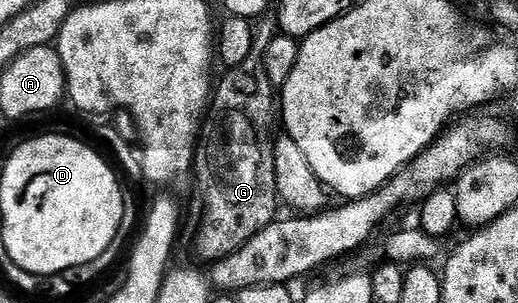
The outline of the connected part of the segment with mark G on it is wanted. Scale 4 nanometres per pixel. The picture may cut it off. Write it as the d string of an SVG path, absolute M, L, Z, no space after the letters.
M264 17L255 24L252 33L252 48L250 49L250 57L246 57L246 61L242 61L242 65L231 68L227 72L228 76L224 80L217 82L214 87L214 94L210 99L210 115L212 111L212 124L207 124L206 129L201 130L194 152L194 176L200 182L200 195L204 198L204 216L200 219L200 247L204 250L204 255L211 261L219 261L233 255L238 249L242 249L242 245L246 245L246 241L253 239L258 233L262 233L262 229L266 229L271 223L277 222L276 207L281 206L280 194L278 193L278 185L276 184L276 174L274 173L274 134L272 130L278 127L278 91L272 86L270 77L266 77L266 65L264 64L264 54L266 48L270 46L270 41L278 33L278 23L275 18L268 19Z

